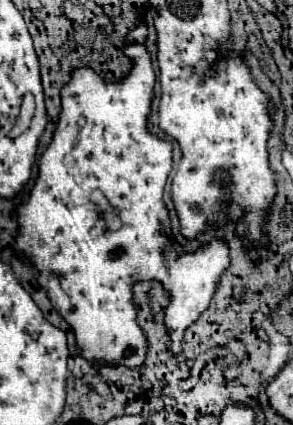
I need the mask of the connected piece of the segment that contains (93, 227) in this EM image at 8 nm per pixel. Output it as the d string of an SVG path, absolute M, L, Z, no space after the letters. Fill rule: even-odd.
M140 21L126 37L124 53L134 61L130 75L122 81L104 81L92 69L72 71L72 81L62 87L62 113L58 121L58 131L52 143L40 159L40 173L32 187L32 199L22 203L18 211L20 235L16 241L18 251L26 255L40 271L40 285L48 291L56 311L70 323L76 335L76 347L84 359L100 359L100 363L120 363L126 367L140 367L146 359L148 343L142 329L136 323L136 305L132 303L132 285L136 281L160 281L172 295L166 309L166 327L172 339L172 351L178 355L182 351L182 335L200 313L208 307L220 275L230 265L228 247L222 241L212 241L208 247L196 253L178 255L176 243L164 235L168 231L168 211L162 201L162 191L166 177L172 169L172 145L148 133L146 119L150 115L152 89L154 89L154 69L150 55L144 47L146 25ZM100 189L108 201L112 201L112 211L120 219L120 227L108 225L100 215L100 209L90 199L92 193ZM126 349L134 349L132 357L124 357Z

